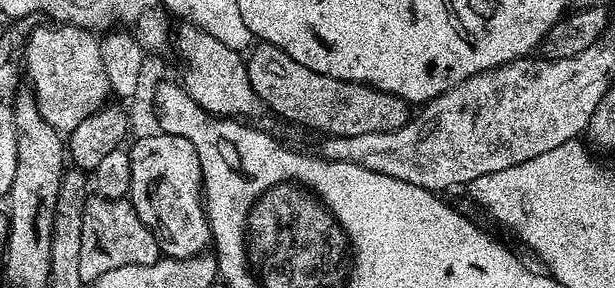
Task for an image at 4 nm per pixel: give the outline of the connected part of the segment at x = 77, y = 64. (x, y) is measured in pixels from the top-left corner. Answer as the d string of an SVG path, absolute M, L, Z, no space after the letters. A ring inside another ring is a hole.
M46 23L43 29L38 29L30 37L26 45L26 73L30 76L29 88L34 90L34 97L40 107L40 115L52 123L58 132L69 135L88 115L102 108L111 100L112 90L108 83L108 75L101 63L96 63L99 38L91 30L81 29L76 25L61 23Z

